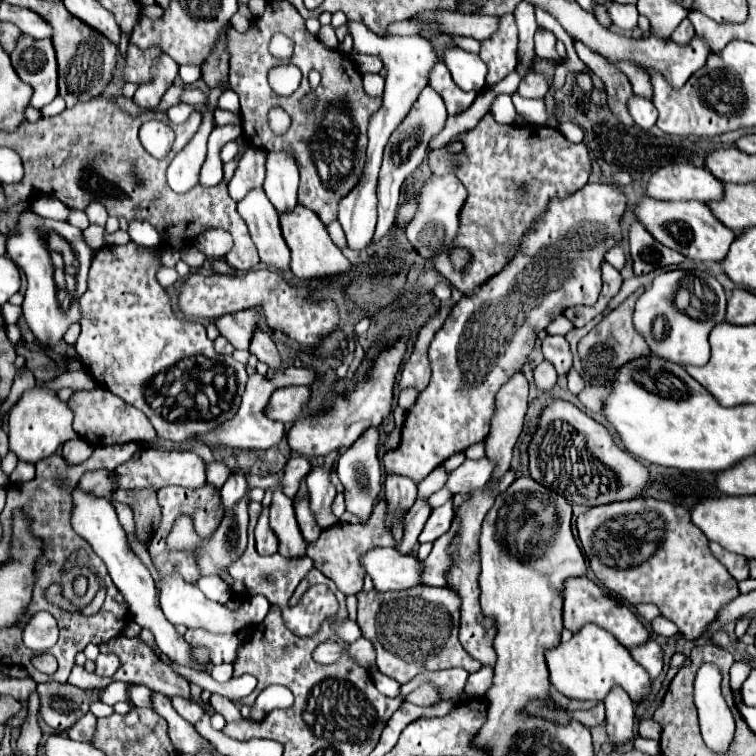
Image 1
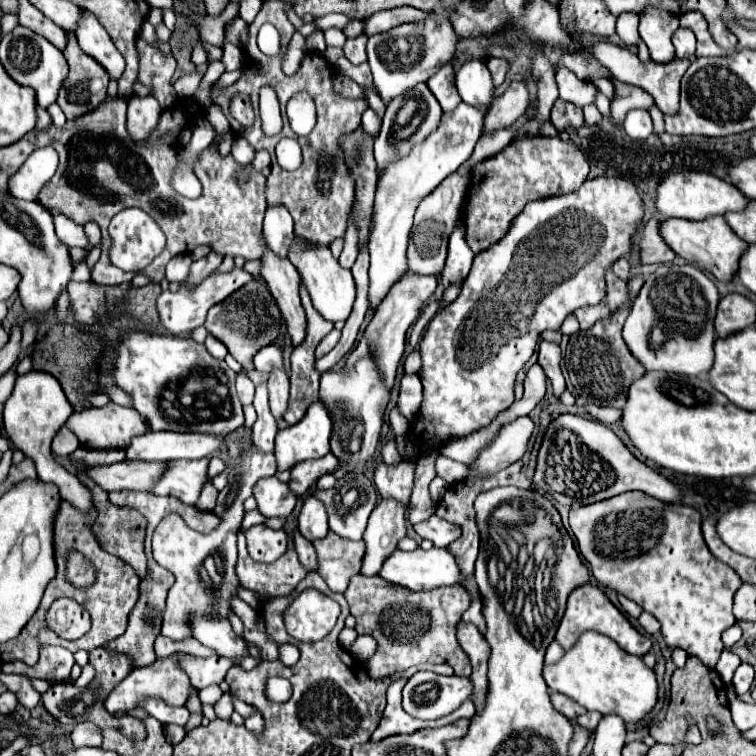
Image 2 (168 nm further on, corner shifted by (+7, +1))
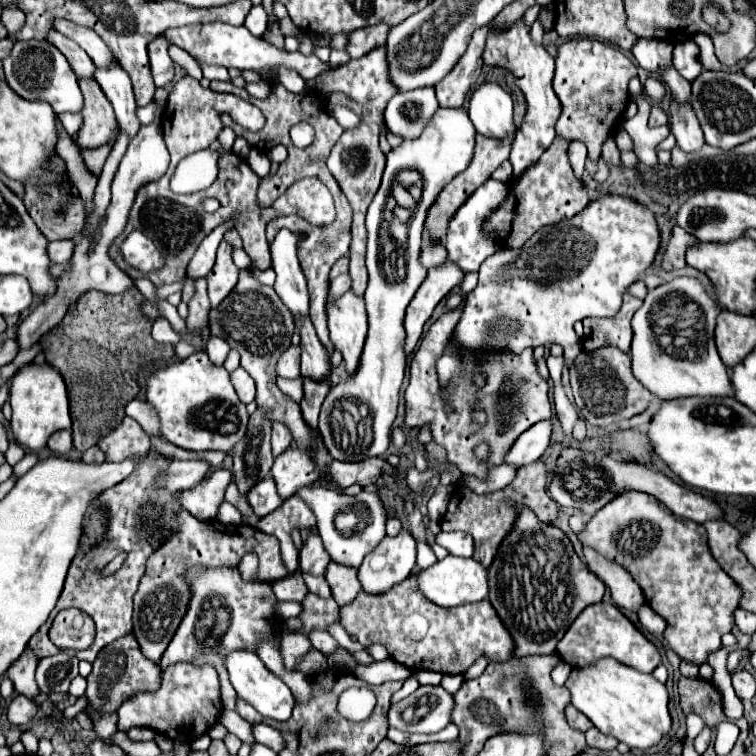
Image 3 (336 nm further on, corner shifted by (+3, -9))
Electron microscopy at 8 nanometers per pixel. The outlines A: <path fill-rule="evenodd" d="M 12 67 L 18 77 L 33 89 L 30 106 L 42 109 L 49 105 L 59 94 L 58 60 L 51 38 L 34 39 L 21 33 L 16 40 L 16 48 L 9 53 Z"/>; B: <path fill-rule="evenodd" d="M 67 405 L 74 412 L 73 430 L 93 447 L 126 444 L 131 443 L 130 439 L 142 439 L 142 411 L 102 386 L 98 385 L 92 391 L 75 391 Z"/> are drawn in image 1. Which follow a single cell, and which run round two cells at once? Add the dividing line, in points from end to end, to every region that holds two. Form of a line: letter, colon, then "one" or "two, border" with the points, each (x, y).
A: one
B: one

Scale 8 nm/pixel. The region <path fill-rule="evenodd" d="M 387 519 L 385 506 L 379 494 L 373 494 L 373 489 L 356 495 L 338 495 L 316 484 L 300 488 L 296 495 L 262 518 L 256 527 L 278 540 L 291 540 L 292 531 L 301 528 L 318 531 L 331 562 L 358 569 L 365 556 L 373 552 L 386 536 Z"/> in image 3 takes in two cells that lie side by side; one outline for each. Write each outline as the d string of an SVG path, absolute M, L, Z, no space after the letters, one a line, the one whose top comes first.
M316 484L300 488L296 495L315 513L318 536L323 541L323 547L331 562L335 564L360 568L365 556L373 552L386 536L388 518L385 506L379 494L373 494L373 489L356 495L338 495Z
M297 495L284 500L277 510L262 518L256 527L261 532L276 536L278 540L291 540L292 531L301 528L317 531L315 513Z

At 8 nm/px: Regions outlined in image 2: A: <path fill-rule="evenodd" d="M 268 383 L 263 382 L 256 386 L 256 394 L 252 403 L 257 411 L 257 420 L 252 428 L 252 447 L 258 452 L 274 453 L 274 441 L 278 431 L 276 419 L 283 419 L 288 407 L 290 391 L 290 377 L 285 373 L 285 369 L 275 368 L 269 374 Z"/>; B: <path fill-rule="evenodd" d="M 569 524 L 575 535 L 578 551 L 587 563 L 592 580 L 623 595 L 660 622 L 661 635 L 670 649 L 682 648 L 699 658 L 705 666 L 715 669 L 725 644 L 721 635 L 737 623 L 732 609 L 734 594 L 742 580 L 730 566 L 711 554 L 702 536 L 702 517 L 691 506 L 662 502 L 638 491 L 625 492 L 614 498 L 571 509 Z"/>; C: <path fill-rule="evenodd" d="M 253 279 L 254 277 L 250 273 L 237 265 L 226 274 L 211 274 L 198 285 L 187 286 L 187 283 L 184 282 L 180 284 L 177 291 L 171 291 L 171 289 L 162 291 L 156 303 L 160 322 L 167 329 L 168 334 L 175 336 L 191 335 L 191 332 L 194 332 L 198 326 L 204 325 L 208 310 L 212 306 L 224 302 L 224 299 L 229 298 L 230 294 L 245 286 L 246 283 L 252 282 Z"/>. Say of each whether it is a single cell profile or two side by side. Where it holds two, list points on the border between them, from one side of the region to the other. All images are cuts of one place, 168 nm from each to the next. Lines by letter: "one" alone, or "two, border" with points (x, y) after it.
A: two, border (268, 383), (267, 404), (270, 413), (275, 419)
B: one
C: one

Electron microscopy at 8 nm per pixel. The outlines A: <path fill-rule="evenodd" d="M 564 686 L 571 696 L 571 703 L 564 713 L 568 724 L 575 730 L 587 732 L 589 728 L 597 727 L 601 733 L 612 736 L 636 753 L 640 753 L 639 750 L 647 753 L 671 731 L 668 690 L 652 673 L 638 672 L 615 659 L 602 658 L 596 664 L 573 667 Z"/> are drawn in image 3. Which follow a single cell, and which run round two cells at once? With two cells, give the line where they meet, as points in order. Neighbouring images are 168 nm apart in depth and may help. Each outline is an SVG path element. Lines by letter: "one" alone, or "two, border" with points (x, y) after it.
A: two, border (570, 704), (578, 709), (594, 726)

